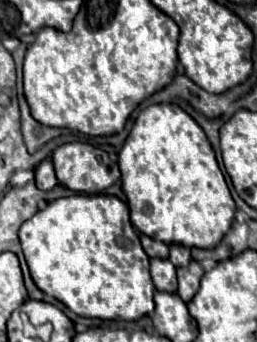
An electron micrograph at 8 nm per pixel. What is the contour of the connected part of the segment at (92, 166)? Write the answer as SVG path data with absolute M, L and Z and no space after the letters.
M68 142L62 144L54 150L52 154L54 160L54 168L56 168L56 176L58 182L74 192L82 192L82 194L98 194L102 190L106 190L108 186L112 186L114 182L120 180L120 170L118 164L110 160L110 156L92 144L84 144L84 142Z

